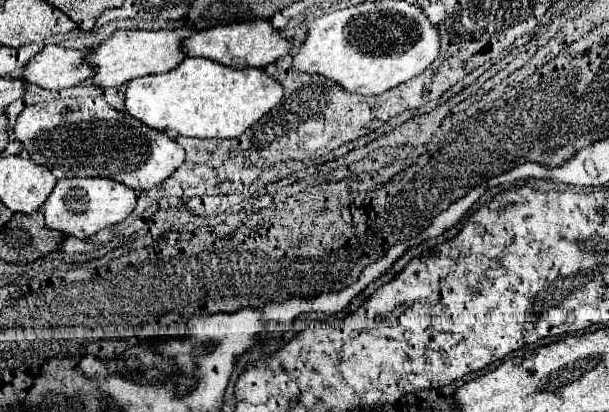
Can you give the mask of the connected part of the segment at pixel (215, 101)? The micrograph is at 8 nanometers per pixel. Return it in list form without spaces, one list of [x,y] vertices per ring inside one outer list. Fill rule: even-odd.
[[[185,58],[179,66],[163,74],[135,78],[125,86],[125,112],[153,130],[173,130],[183,136],[197,138],[237,138],[251,124],[265,116],[283,98],[283,86],[267,76],[261,68],[225,68],[219,62],[203,58]]]

